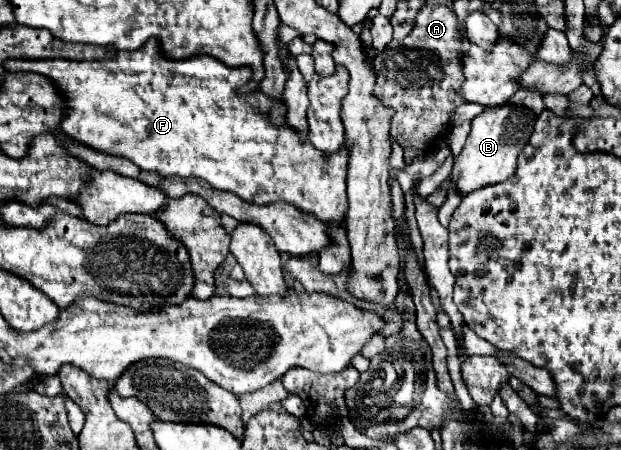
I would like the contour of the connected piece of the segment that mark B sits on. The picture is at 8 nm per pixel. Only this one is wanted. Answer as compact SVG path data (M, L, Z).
M502 104L500 108L484 108L484 112L472 120L470 136L458 160L454 160L452 176L456 180L456 188L466 196L488 184L508 180L516 172L516 158L528 144L528 138L534 130L534 122L536 114L526 106Z

